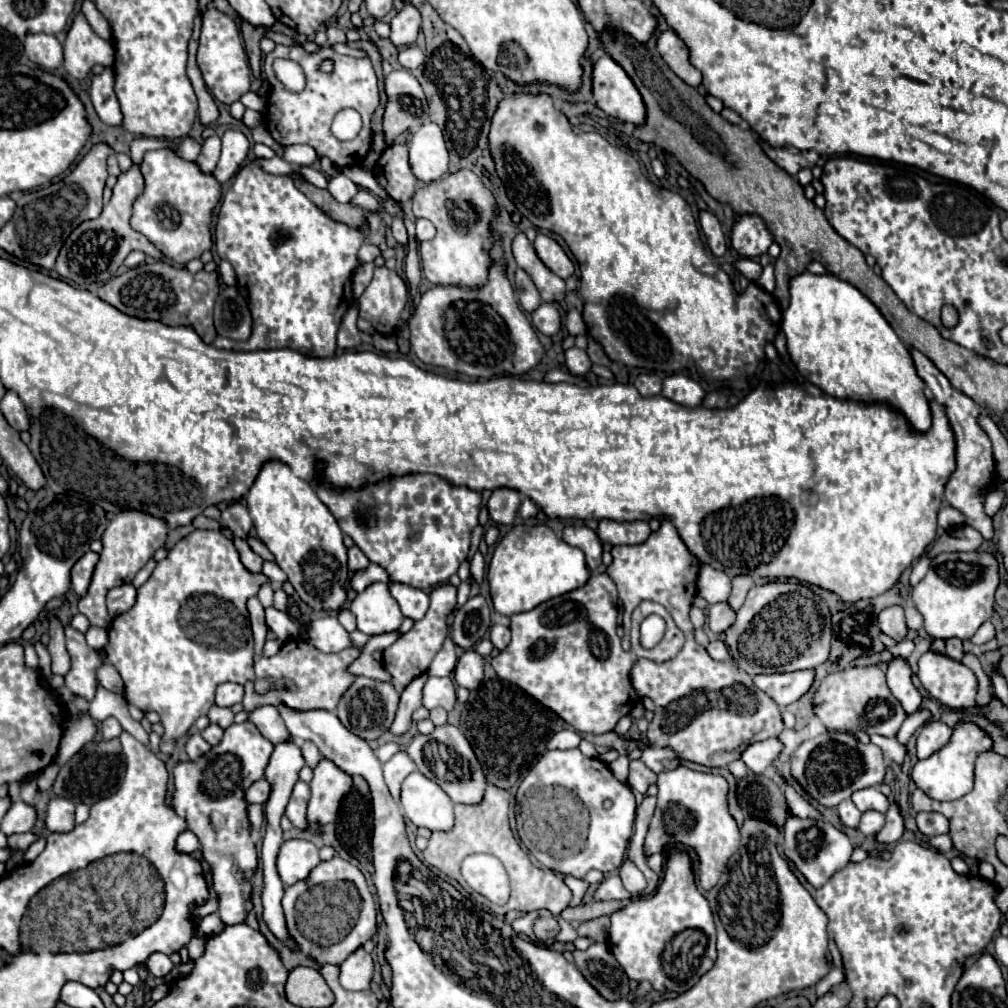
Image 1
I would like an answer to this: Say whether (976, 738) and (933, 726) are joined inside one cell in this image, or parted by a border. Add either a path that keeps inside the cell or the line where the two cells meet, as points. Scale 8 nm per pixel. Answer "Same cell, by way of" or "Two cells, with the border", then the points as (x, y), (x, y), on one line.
Two cells, with the border (919, 760), (928, 759), (928, 757), (931, 757), (934, 753), (937, 753), (938, 751), (940, 751), (940, 749), (943, 749), (952, 738), (953, 728)

